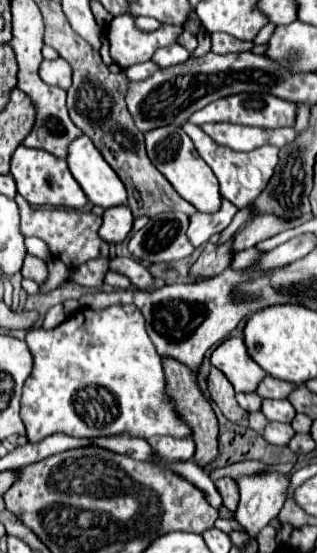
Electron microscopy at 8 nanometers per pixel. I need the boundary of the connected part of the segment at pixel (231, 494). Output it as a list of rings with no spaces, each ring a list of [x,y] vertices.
[[[218,479],[214,485],[216,485],[216,489],[220,491],[224,505],[226,505],[230,511],[234,511],[236,505],[238,505],[238,499],[240,499],[236,481],[232,481],[232,479]]]

